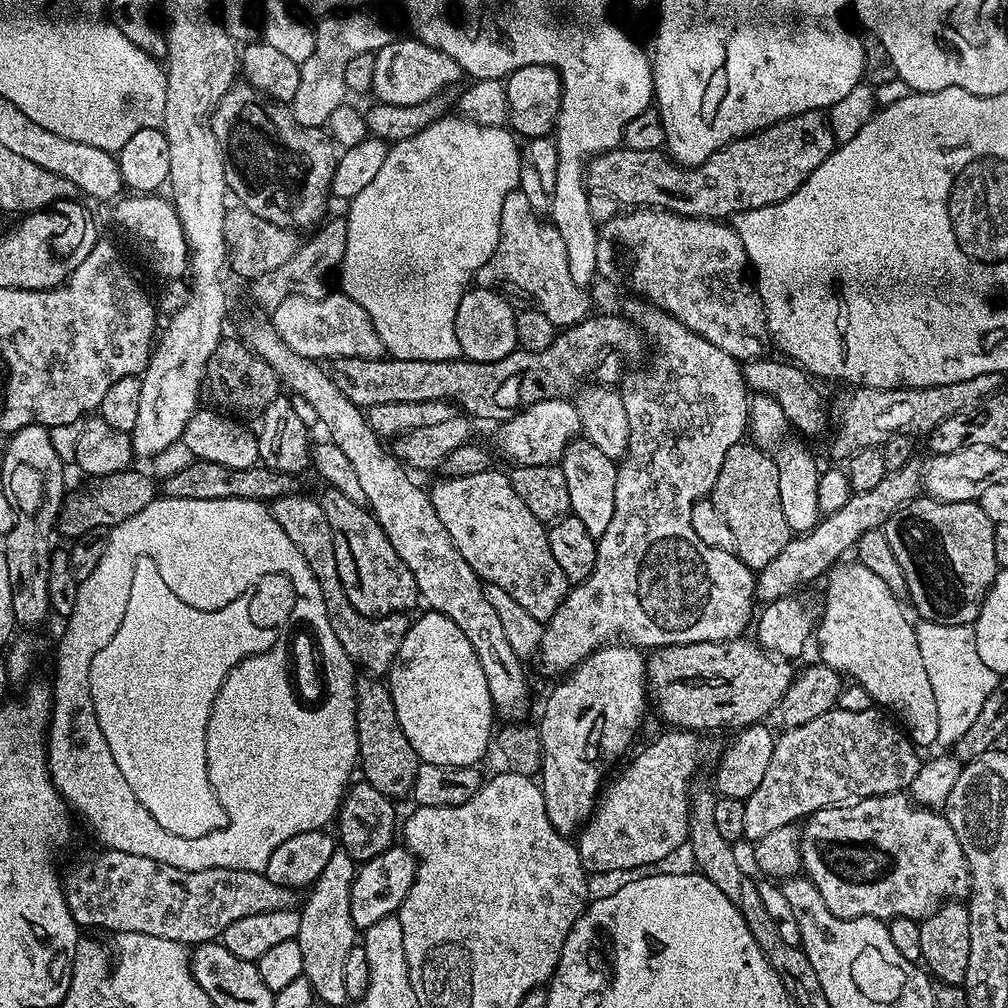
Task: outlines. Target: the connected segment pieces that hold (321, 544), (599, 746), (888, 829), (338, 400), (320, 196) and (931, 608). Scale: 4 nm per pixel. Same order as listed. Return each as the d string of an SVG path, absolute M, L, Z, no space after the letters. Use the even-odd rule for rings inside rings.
M285 494L273 499L270 511L278 526L286 530L290 542L302 550L306 566L310 566L314 578L318 578L318 586L326 602L326 618L330 618L330 627L334 634L338 634L342 650L346 650L353 665L359 666L365 673L387 673L392 667L398 646L402 644L402 638L408 633L409 617L402 612L392 612L388 616L367 616L350 606L350 598L346 598L346 590L342 590L342 578L338 578L338 561L334 559L334 537L330 535L330 522L326 522L326 513L319 499L292 495Z
M609 642L589 653L565 676L568 677L549 694L544 704L544 717L538 720L544 755L538 783L554 830L572 834L591 816L601 795L600 768L596 765L600 756L604 760L618 759L631 746L640 728L640 719L644 716L644 696L646 700L646 656L631 643Z
M904 792L871 796L813 812L800 828L800 862L830 914L843 920L869 916L887 922L895 916L906 916L919 922L941 904L967 897L972 887L966 854L962 854L958 834L954 834L948 817L927 806L918 806Z
M269 319L256 320L244 328L243 339L252 352L278 374L281 385L292 396L306 398L314 406L314 414L333 444L350 458L350 466L354 466L354 474L362 485L362 494L368 499L367 507L382 526L386 538L390 538L390 546L398 550L398 558L410 566L410 574L414 574L416 590L421 601L428 603L433 612L441 612L449 616L470 638L470 646L474 646L474 654L478 654L478 662L482 662L482 670L486 674L486 682L490 686L490 698L497 717L504 722L520 722L528 712L528 680L524 677L522 657L514 654L506 633L502 630L502 621L494 606L490 606L485 585L462 554L454 546L450 534L446 534L446 526L442 526L442 518L432 505L432 497L411 480L409 469L391 451L384 449L385 441L376 435L368 425L365 409L355 405L332 381L329 369L313 357L304 356L287 346L273 327Z
M237 82L224 95L222 102L218 102L218 106L212 115L212 129L214 130L214 138L218 138L220 149L224 152L224 169L226 170L226 182L228 183L229 193L233 197L236 195L244 203L241 205L251 212L253 216L257 216L264 224L277 224L283 228L293 230L301 230L300 228L308 227L308 229L311 229L325 219L326 213L324 211L328 208L328 200L330 201L330 193L332 191L332 179L338 163L338 148L324 128L307 128L302 126L302 122L296 120L296 116L287 103L270 102L269 97L260 92L259 89L253 88L251 84Z
M920 494L916 499L906 501L884 523L886 540L906 578L907 599L912 600L920 620L938 622L946 626L975 625L982 602L998 571L994 552L995 528L996 525L990 518L986 518L986 510L982 510L979 502L941 500L928 494Z

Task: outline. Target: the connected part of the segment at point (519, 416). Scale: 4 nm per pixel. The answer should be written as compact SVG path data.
M549 398L539 400L528 407L521 407L511 417L499 425L500 433L496 440L500 448L516 464L555 464L563 456L564 450L571 440L577 439L581 431L580 418L575 403L568 398Z

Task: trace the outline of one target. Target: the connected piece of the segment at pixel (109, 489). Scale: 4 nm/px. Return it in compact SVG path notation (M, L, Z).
M125 470L109 476L97 476L87 481L88 488L80 488L77 492L69 491L60 508L59 535L61 532L62 535L68 536L67 538L75 538L86 534L86 530L98 530L99 528L110 530L126 522L126 518L134 518L138 510L150 506L150 502L158 496L157 481L147 471L146 473L132 471Z

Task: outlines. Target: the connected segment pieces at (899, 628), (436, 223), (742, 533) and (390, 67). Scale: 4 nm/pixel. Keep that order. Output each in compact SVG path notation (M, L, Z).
M851 560L837 561L836 564L830 568L826 574L826 594L824 596L824 610L821 609L819 620L817 621L817 627L814 634L816 643L818 642L818 650L820 652L819 659L821 663L827 665L828 668L834 669L836 672L843 675L850 676L855 683L862 685L872 697L873 701L884 707L885 709L891 708L891 715L895 717L897 721L902 725L907 737L916 745L917 749L925 750L924 748L933 747L936 744L938 738L938 702L934 702L934 689L930 687L930 677L926 674L926 666L922 666L922 653L918 650L918 638L916 637L916 629L913 621L908 621L908 616L904 613L904 608L901 601L890 592L888 585L881 580L875 572L871 572L869 568L866 568L860 561Z
M445 115L434 121L426 130L414 134L405 140L397 140L391 145L386 154L386 162L378 170L376 177L364 187L347 205L346 219L346 254L340 263L339 291L345 296L354 298L362 310L372 320L374 330L380 335L384 343L384 352L394 359L425 359L428 362L442 362L443 360L461 359L456 333L456 311L460 297L473 283L476 269L483 266L494 254L500 241L500 223L502 222L502 202L506 202L506 194L517 191L520 182L520 148L517 137L507 127L498 124L485 124L475 118L465 118L463 115Z
M741 442L726 450L710 499L718 514L726 518L726 526L734 533L735 554L747 568L765 568L777 554L782 554L782 546L793 539L794 533L786 526L782 501L778 498L778 466L767 451L755 443Z
M394 38L374 54L374 82L371 95L381 104L414 106L431 96L443 93L444 87L462 76L458 62L450 54L442 54L434 46L426 46L421 40Z

